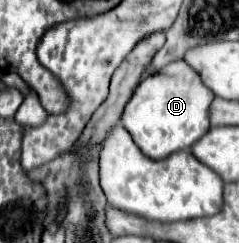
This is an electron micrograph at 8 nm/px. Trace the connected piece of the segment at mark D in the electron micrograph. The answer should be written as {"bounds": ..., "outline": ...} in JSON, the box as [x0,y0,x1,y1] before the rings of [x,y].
{"bounds":[123,61,215,159],"outline":[[[173,61],[159,73],[143,79],[123,111],[123,125],[135,145],[151,159],[165,159],[177,151],[191,149],[211,127],[209,109],[215,93],[205,87],[201,75],[185,61]]]}

